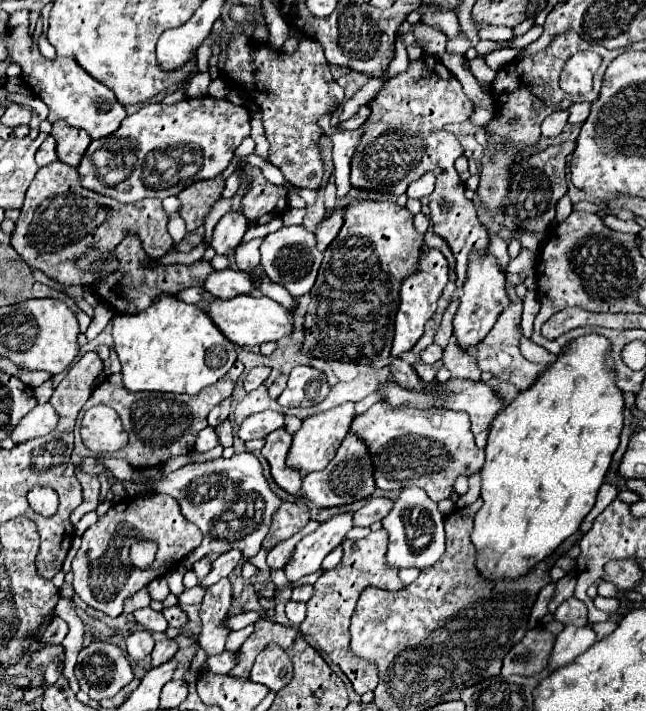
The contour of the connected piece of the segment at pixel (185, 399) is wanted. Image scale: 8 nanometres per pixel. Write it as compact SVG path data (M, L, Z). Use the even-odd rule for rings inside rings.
M235 361L229 373L221 377L221 385L215 383L197 395L175 395L175 393L129 393L121 385L121 375L111 375L107 381L95 387L95 405L109 405L121 411L121 419L127 425L129 443L123 451L115 451L105 457L125 457L135 469L151 469L163 465L169 457L179 457L193 449L195 437L207 427L209 411L223 399L231 397L235 381L243 371L243 363Z

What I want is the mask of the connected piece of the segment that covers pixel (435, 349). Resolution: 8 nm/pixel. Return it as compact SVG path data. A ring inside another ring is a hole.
M433 343L433 345L425 347L419 357L421 357L421 361L425 361L425 363L435 363L435 361L439 361L439 359L443 357L443 349Z

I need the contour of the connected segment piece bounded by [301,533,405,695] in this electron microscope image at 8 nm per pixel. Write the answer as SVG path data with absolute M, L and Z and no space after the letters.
M369 533L367 537L363 537L359 541L345 541L343 559L341 559L339 567L325 571L319 577L319 581L315 583L315 593L307 601L307 617L301 623L301 633L313 637L317 641L317 645L341 667L341 671L351 681L357 695L365 695L367 691L373 691L377 685L375 663L371 663L367 659L359 659L357 655L353 655L353 651L349 647L349 623L351 623L351 615L355 611L357 599L359 599L363 587L377 587L377 589L385 589L385 591L405 589L405 583L399 581L399 577L397 577L397 569L387 565L385 553L387 553L387 533Z

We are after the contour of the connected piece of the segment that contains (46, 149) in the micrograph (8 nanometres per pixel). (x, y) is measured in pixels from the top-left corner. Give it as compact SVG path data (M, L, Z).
M49 135L49 137L41 143L41 147L39 147L37 155L35 155L35 161L37 161L39 167L43 167L43 165L49 165L49 163L55 161L55 159L57 159L57 153L55 153L55 139Z

